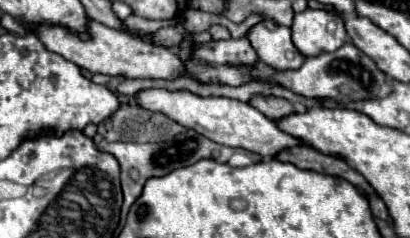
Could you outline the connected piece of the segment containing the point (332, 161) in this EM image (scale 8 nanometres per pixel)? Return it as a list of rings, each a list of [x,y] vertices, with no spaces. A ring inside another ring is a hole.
[[[291,147],[291,149],[281,151],[275,159],[289,161],[289,163],[297,165],[299,169],[313,169],[313,171],[319,171],[319,173],[325,173],[325,175],[341,177],[341,179],[353,183],[357,189],[361,189],[367,197],[377,195],[373,191],[373,187],[365,181],[365,177],[361,173],[357,173],[353,167],[349,167],[341,157],[319,153],[313,147]]]

